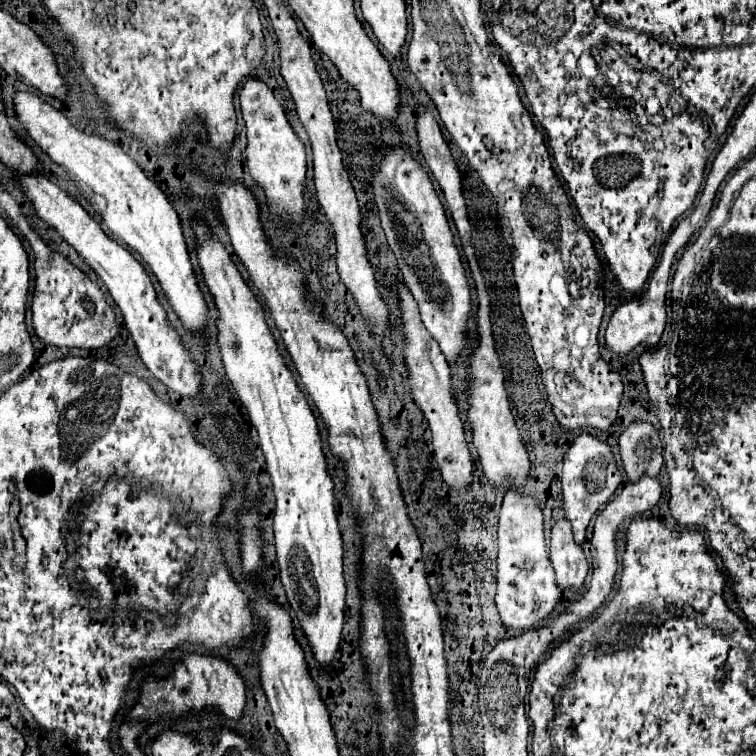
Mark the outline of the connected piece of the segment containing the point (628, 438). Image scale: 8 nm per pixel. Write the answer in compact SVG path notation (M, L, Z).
M632 422L620 436L620 458L628 482L642 476L658 476L662 468L662 442L648 422Z

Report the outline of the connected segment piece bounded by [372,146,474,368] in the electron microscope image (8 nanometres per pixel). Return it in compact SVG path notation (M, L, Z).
M398 146L384 150L384 156L384 162L372 178L382 228L398 258L402 278L418 302L426 330L440 344L448 364L456 368L458 358L468 348L468 320L474 312L462 254L454 244L454 234L450 230L444 206L434 192L428 174L406 150Z

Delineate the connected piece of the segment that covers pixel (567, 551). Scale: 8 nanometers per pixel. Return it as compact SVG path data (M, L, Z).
M566 518L558 520L552 528L550 562L556 572L556 582L562 590L580 592L588 576L588 560L582 548L572 538L572 528Z

